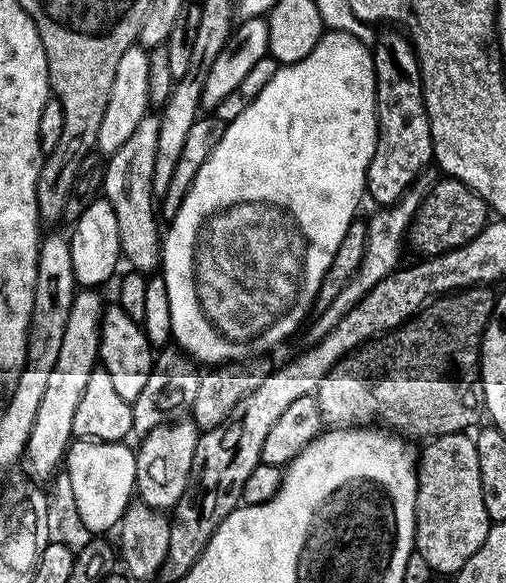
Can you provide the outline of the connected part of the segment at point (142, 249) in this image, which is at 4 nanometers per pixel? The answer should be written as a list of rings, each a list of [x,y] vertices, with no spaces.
[[[147,114],[147,116],[142,119],[140,126],[136,126],[136,131],[128,137],[128,142],[124,142],[124,146],[120,146],[120,150],[109,153],[108,159],[110,160],[104,167],[102,172],[102,187],[101,191],[104,193],[104,199],[106,199],[112,206],[112,210],[116,210],[116,222],[118,223],[118,229],[120,230],[120,246],[122,247],[123,257],[128,261],[130,259],[129,267],[133,271],[140,272],[143,274],[154,274],[159,271],[160,265],[162,263],[162,242],[163,237],[160,235],[160,228],[158,232],[158,224],[160,225],[160,212],[156,207],[156,197],[154,191],[152,190],[152,166],[156,163],[156,138],[160,138],[160,126],[158,125],[158,116],[154,114]]]

